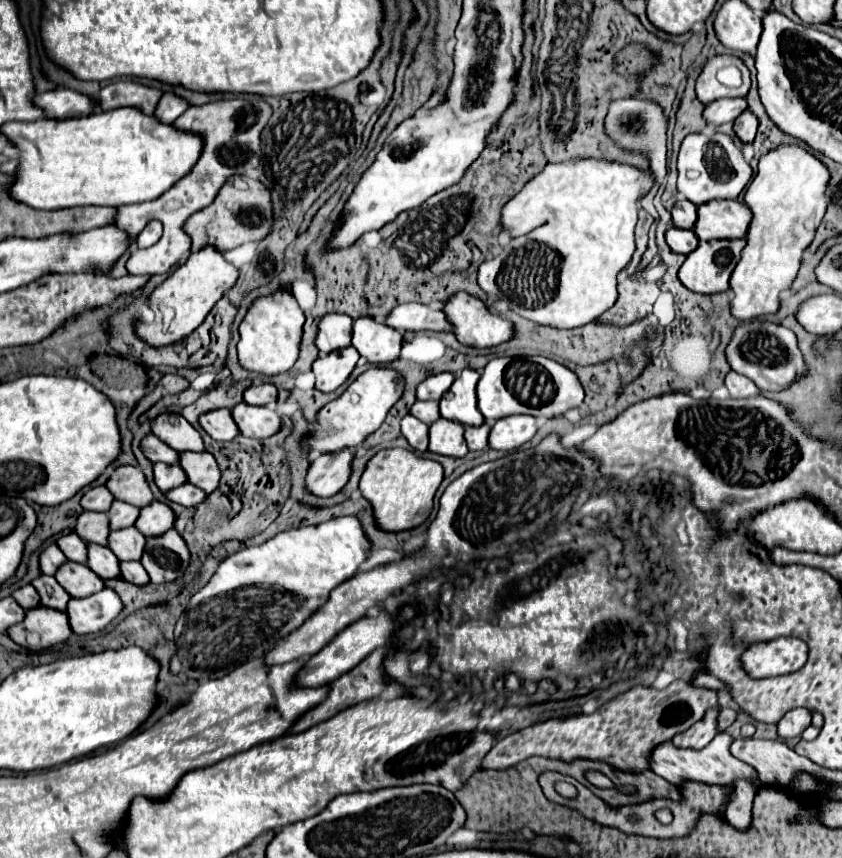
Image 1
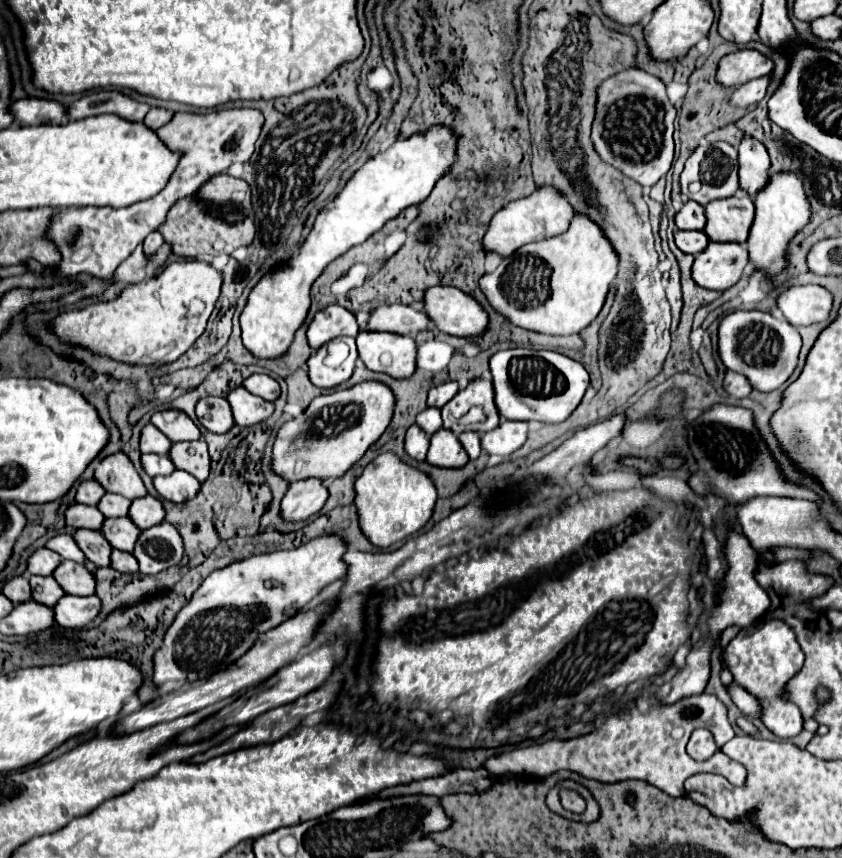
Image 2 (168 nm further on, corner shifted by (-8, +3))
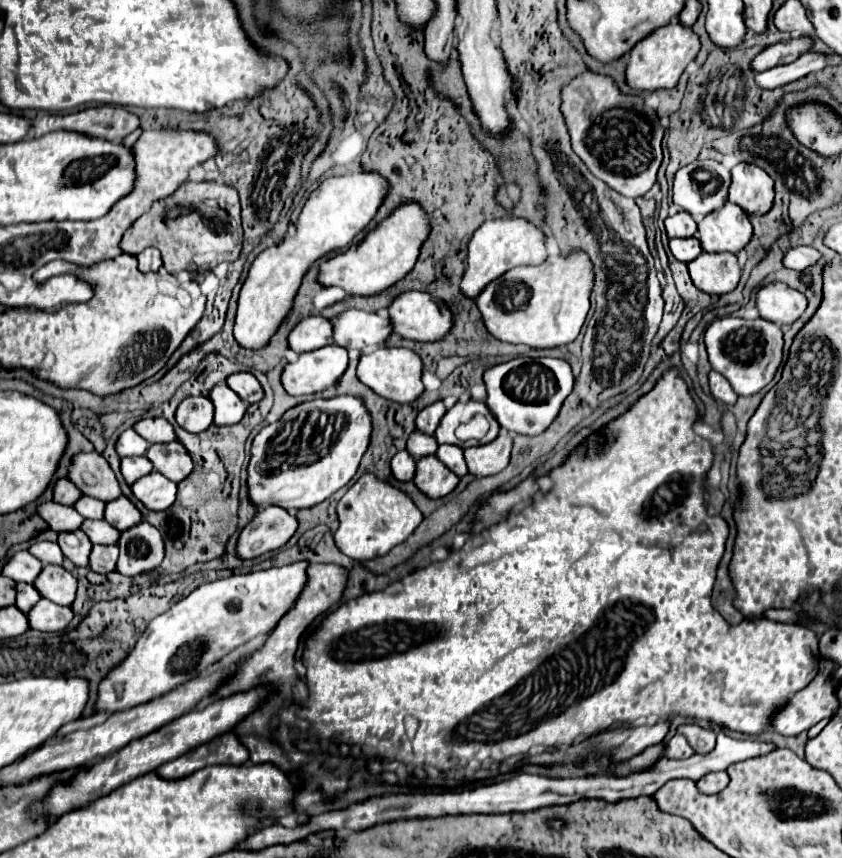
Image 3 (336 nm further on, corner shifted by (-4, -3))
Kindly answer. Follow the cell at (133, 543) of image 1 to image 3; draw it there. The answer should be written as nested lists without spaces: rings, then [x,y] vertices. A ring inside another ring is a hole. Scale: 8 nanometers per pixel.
[[[84,520],[80,530],[90,538],[92,544],[116,544],[120,532],[114,526],[108,526],[104,520]]]

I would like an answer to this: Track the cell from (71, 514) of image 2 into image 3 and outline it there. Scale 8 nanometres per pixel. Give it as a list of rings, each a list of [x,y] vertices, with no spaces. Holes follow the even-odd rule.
[[[56,502],[40,504],[36,508],[36,514],[42,520],[46,520],[54,532],[74,532],[80,528],[80,522],[84,522],[84,518],[80,518],[80,514],[76,514],[72,506],[64,506]]]

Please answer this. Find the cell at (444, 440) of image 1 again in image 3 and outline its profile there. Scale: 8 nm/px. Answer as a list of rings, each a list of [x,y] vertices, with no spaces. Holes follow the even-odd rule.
[[[432,456],[416,462],[414,484],[428,498],[444,498],[458,486],[458,478],[450,470],[444,470],[444,466],[440,466],[440,462]]]

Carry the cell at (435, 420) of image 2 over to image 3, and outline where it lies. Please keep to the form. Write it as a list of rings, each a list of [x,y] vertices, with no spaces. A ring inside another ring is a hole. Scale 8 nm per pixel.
[[[412,432],[406,444],[406,450],[414,460],[420,460],[424,456],[432,456],[436,452],[436,446],[438,446],[436,438],[428,438],[420,432]]]

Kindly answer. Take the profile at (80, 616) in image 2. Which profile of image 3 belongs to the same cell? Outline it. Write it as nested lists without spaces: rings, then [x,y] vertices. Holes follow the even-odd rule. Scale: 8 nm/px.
[[[42,598],[26,616],[28,616],[30,628],[34,628],[34,630],[60,632],[72,620],[72,610],[70,610],[70,606],[66,606],[66,608],[56,606],[54,602],[48,602]]]

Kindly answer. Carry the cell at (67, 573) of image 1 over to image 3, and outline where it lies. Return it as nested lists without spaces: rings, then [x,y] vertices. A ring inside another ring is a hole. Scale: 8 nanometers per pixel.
[[[44,566],[34,588],[40,596],[60,606],[70,606],[76,598],[76,578],[62,566]]]

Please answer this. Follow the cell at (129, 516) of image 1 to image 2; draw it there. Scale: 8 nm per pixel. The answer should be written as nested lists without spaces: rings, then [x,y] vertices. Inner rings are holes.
[[[104,494],[102,500],[100,500],[100,504],[98,504],[98,510],[100,510],[106,518],[120,518],[120,516],[128,516],[130,504],[132,504],[132,500],[124,498],[124,496]]]

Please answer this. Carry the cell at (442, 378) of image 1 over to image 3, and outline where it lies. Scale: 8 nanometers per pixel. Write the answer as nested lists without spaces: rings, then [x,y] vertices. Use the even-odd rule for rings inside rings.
[[[434,402],[434,404],[426,406],[416,418],[416,430],[422,434],[428,434],[428,436],[434,436],[444,412],[446,412],[446,408],[442,402]]]

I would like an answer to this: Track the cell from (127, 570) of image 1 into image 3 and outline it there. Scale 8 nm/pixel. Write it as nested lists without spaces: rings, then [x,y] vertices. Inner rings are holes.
[[[92,546],[88,568],[98,574],[108,574],[116,568],[116,558],[118,558],[116,546]]]

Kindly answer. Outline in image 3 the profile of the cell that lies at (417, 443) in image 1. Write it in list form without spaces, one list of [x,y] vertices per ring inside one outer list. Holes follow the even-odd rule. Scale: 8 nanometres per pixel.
[[[402,450],[392,458],[392,474],[398,482],[410,482],[414,478],[414,470],[416,470],[416,462],[412,462],[412,458],[408,458],[408,452]]]

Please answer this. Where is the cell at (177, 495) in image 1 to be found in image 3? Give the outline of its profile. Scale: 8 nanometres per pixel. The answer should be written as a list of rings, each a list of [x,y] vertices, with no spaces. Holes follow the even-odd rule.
[[[158,472],[138,478],[130,488],[132,494],[150,510],[166,510],[176,498],[176,484]]]

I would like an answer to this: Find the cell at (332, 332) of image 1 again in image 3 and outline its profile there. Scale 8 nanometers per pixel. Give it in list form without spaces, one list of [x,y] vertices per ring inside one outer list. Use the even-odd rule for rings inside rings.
[[[308,316],[300,320],[288,334],[288,348],[302,354],[332,344],[332,324],[322,316]]]

